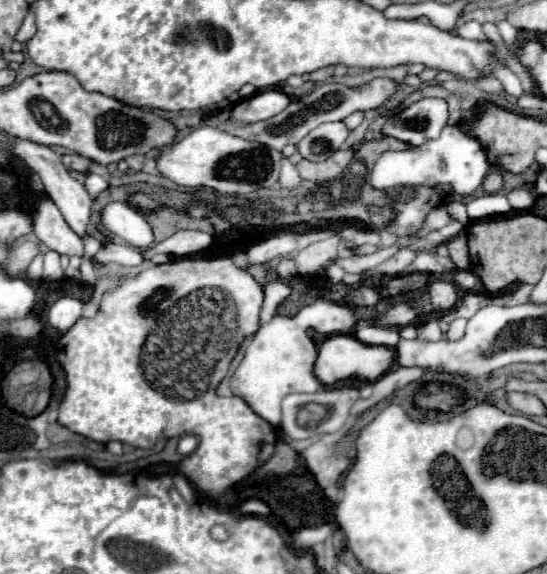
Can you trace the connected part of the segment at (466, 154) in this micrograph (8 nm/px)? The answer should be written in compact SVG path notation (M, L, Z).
M446 126L438 140L426 142L422 146L404 152L384 152L374 166L372 186L378 190L388 190L398 186L418 186L418 184L428 184L428 186L450 184L456 194L472 196L480 188L488 170L490 164L478 140L464 134L456 126Z

